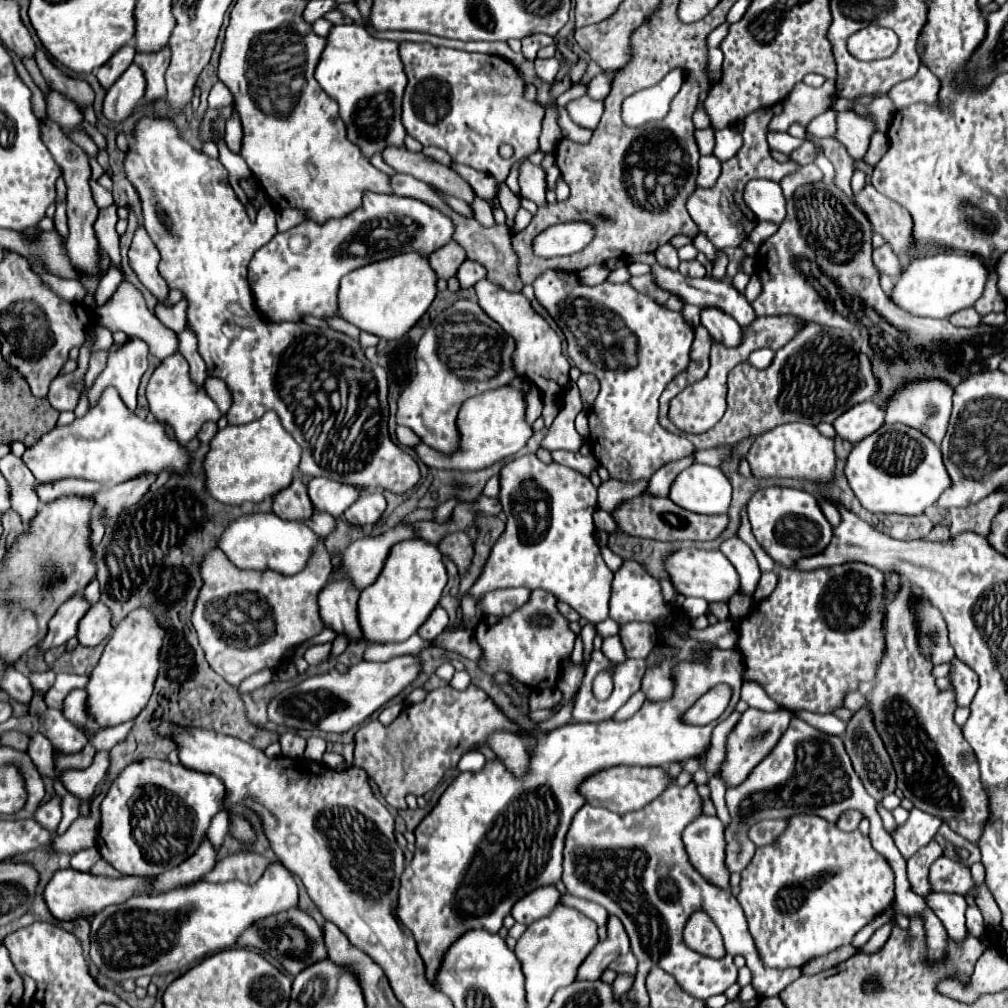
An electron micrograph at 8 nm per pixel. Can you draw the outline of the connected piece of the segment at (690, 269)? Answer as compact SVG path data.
M693 259L693 261L681 261L681 265L679 265L679 271L683 271L683 275L687 275L687 277L706 276L705 267L699 264L697 259Z

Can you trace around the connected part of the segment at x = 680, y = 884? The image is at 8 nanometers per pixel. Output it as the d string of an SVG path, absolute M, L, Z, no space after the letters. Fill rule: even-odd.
M673 783L663 791L663 795L637 813L617 815L603 807L583 805L567 833L563 851L563 883L571 895L595 901L603 905L607 913L619 915L631 939L631 953L639 961L627 999L639 1007L649 1005L645 979L653 967L661 967L685 993L699 1001L725 993L735 983L735 953L747 959L757 997L775 997L783 987L803 975L801 967L787 971L771 971L769 967L763 967L755 955L755 943L739 901L731 891L711 885L689 863L681 833L695 815L701 815L701 797L697 795L695 785L689 783L687 787L679 787ZM693 911L709 913L719 927L727 949L723 959L701 957L685 945L683 927Z

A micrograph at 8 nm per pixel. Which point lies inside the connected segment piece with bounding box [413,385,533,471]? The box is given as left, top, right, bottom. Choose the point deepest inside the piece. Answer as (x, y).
(492, 425)

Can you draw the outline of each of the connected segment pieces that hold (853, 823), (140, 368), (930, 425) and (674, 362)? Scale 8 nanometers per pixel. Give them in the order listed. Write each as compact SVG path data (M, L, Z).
M845 811L843 815L841 815L841 819L839 819L839 823L837 823L837 827L841 829L841 831L855 831L857 829L857 825L859 825L859 821L863 819L863 813L861 811Z
M131 337L131 343L119 349L115 355L109 355L105 369L99 373L99 377L87 391L89 407L95 407L107 387L115 387L121 401L133 411L137 407L139 381L149 365L147 355L147 345L135 337Z
M927 377L927 379L909 381L887 397L887 407L885 407L887 423L903 423L903 425L915 427L939 445L943 439L943 433L947 431L947 423L951 415L951 395L953 395L953 389L943 379Z
M547 271L539 275L533 283L537 301L549 311L555 323L567 337L567 353L573 359L575 367L581 371L593 373L599 383L599 395L587 415L591 429L591 449L599 465L609 471L609 477L621 483L635 483L641 479L649 479L659 467L693 455L695 447L681 437L671 435L663 427L659 427L657 411L659 411L659 395L665 385L689 363L689 351L693 343L693 331L683 323L683 317L677 311L665 311L665 307L657 305L651 297L637 293L627 283L611 285L601 283L595 287L583 287L577 281L577 275L567 275L561 271Z

